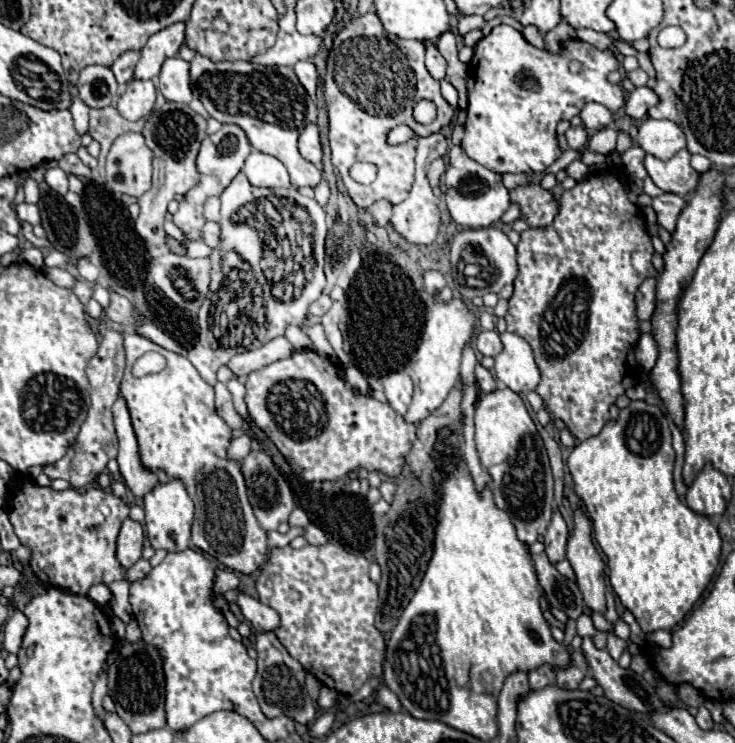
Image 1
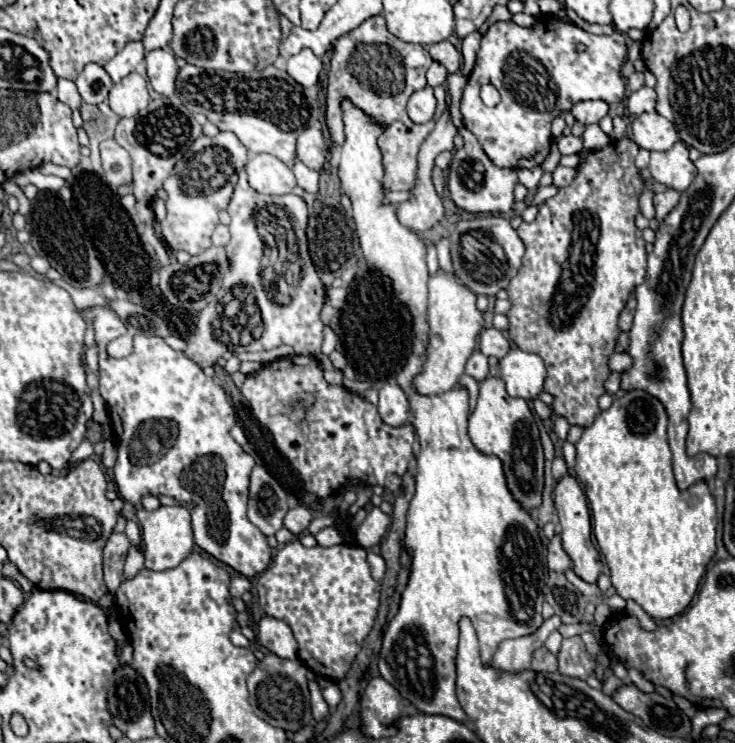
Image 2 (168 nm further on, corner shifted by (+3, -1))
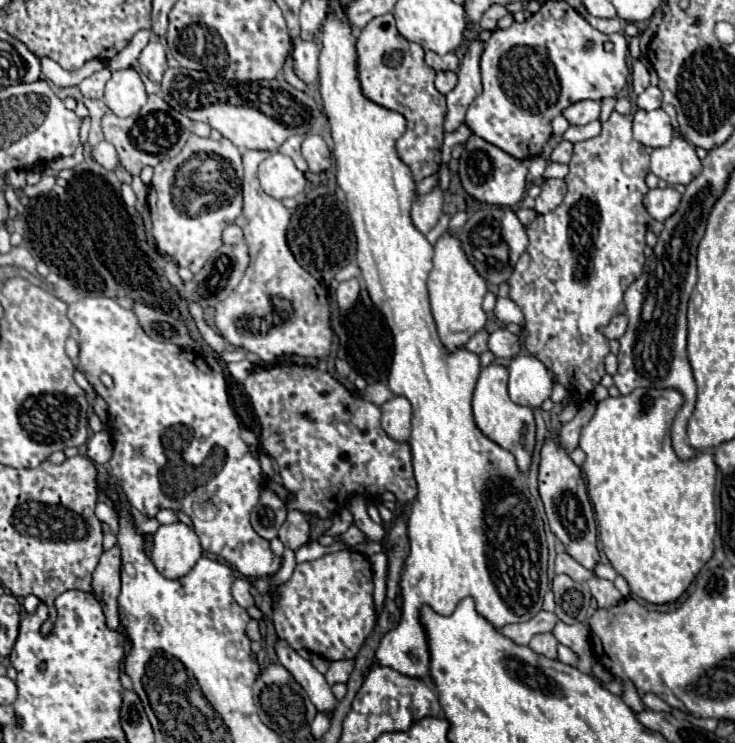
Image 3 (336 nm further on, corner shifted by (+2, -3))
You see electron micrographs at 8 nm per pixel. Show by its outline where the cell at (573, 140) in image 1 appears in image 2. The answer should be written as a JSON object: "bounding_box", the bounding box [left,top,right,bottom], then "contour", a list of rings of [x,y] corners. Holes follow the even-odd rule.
{"bounding_box":[558,135,584,155],"contour":[[[568,135],[568,137],[562,137],[558,139],[558,149],[562,155],[574,155],[574,153],[580,153],[584,149],[582,145],[582,139],[580,137],[574,137],[574,135]]]}

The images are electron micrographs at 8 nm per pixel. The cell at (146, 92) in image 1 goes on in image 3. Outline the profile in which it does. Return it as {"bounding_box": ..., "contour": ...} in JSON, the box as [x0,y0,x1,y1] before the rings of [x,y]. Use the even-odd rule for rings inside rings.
{"bounding_box":[103,69,147,117],"contour":[[[135,69],[115,71],[105,87],[103,101],[117,117],[129,117],[137,113],[147,101],[147,93],[139,73]]]}

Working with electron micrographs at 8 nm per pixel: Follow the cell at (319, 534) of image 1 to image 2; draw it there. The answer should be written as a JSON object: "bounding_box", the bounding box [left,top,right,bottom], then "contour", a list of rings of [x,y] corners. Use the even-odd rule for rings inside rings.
{"bounding_box":[314,527,344,547],"contour":[[[328,527],[328,529],[322,529],[318,535],[314,535],[316,541],[322,545],[322,547],[332,547],[332,545],[338,545],[344,541],[342,533],[336,529],[336,527]]]}

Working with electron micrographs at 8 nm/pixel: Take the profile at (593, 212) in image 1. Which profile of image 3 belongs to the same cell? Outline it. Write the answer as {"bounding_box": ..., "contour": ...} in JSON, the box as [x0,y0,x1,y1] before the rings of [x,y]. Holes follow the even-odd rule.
{"bounding_box":[509,111,649,405],"contour":[[[613,111],[597,137],[575,143],[569,175],[565,177],[569,191],[563,203],[547,215],[537,215],[535,221],[527,225],[529,247],[517,261],[509,279],[509,299],[523,311],[523,343],[527,351],[553,371],[557,383],[567,387],[569,395],[563,399],[563,405],[593,395],[593,389],[605,375],[603,361],[609,353],[609,339],[605,337],[603,327],[607,327],[611,317],[625,311],[623,293],[643,273],[645,231],[649,219],[643,205],[643,197],[649,191],[645,183],[647,175],[649,155],[633,137],[633,117]]]}

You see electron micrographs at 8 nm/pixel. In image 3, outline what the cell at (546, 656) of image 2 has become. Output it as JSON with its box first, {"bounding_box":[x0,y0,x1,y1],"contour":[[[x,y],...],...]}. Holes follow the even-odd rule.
{"bounding_box":[529,633,557,659],"contour":[[[551,633],[549,635],[535,635],[531,639],[529,647],[537,655],[543,655],[543,657],[549,657],[549,659],[557,659],[557,639]]]}

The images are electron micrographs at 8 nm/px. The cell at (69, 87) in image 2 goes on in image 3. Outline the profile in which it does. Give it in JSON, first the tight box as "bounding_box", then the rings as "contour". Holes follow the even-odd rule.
{"bounding_box":[41,59,105,87],"contour":[[[41,59],[41,71],[43,71],[43,75],[45,75],[49,81],[53,81],[57,87],[75,87],[75,85],[79,85],[87,75],[91,75],[91,73],[103,69],[103,67],[105,67],[105,63],[99,61],[99,59],[95,59],[95,61],[85,63],[79,71],[65,71],[65,69],[59,67],[53,59]]]}

